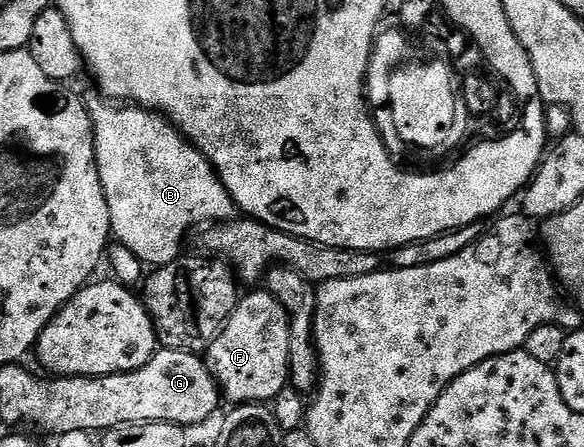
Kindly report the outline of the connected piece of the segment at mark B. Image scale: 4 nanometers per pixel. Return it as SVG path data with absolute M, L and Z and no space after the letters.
M96 88L86 94L84 107L96 133L96 163L110 208L112 238L130 248L145 267L159 268L181 257L180 245L195 226L237 217L236 202L207 156L163 114L109 100Z

